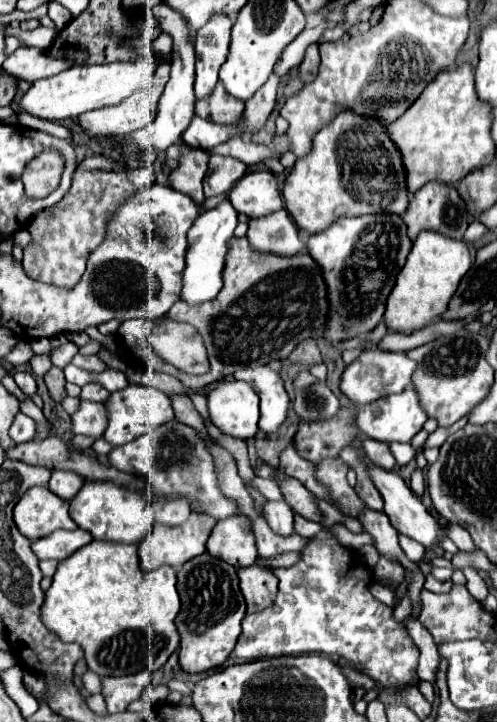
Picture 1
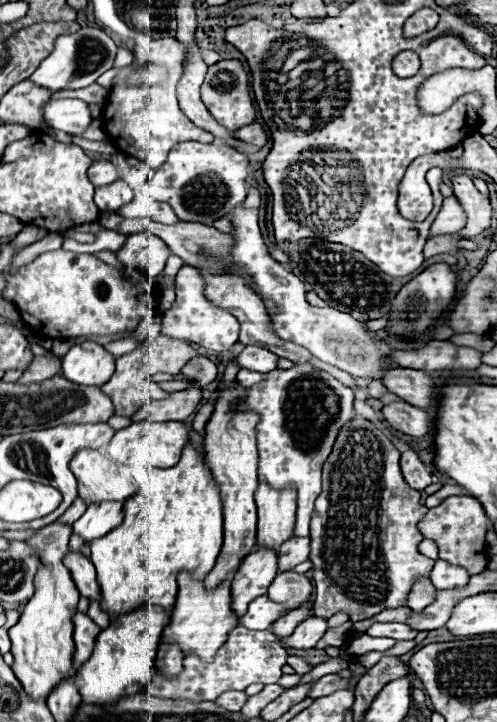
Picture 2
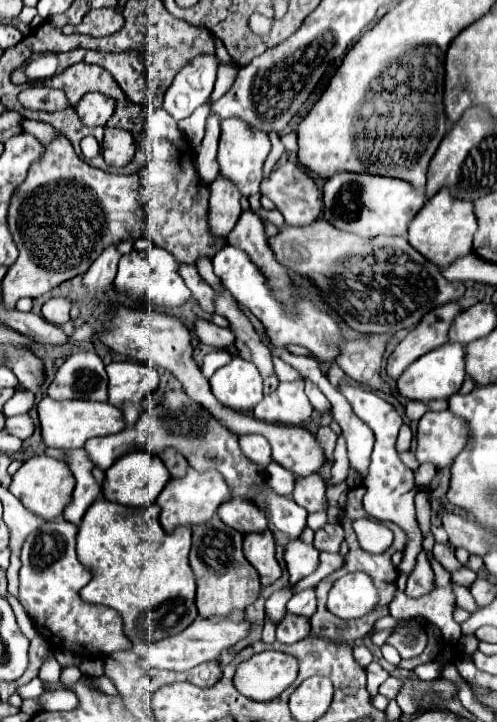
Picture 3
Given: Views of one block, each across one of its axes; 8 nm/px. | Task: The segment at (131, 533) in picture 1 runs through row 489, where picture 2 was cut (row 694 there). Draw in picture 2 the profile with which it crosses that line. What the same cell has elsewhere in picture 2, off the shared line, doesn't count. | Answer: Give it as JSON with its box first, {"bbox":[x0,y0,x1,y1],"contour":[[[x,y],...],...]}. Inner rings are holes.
{"bbox":[76,604,170,704],"contour":[[[144,604],[142,608],[112,618],[110,626],[98,634],[92,656],[76,672],[76,684],[80,688],[82,702],[108,704],[122,696],[142,692],[152,676],[160,636],[164,626],[168,626],[168,620],[170,612],[156,608],[154,604]]]}

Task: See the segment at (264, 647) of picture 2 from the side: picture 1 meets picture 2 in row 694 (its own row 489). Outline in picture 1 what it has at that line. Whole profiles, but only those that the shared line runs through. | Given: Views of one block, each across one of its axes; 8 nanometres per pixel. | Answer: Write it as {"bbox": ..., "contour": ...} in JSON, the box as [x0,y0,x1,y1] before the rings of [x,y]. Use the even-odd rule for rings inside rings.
{"bbox":[110,420,238,520],"contour":[[[172,420],[158,430],[154,430],[150,436],[142,440],[132,440],[128,444],[116,446],[110,454],[110,464],[122,472],[130,474],[142,474],[150,480],[152,490],[156,494],[184,494],[190,498],[196,498],[206,514],[210,514],[216,520],[228,518],[238,512],[236,504],[226,500],[218,488],[216,474],[214,474],[214,462],[206,448],[206,442],[186,424],[180,424],[178,420]]]}

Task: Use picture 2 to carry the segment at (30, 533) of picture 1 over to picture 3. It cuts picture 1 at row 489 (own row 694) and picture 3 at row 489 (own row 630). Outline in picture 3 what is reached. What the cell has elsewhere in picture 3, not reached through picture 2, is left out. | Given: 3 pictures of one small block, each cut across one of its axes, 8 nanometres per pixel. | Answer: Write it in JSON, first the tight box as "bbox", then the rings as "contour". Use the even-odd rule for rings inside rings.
{"bbox":[8,454,74,520],"contour":[[[38,454],[28,458],[22,468],[12,476],[12,484],[8,488],[22,504],[24,508],[28,508],[32,514],[40,516],[42,520],[54,520],[58,516],[62,516],[66,504],[72,500],[72,490],[74,490],[74,476],[70,472],[70,468],[50,456]]]}

